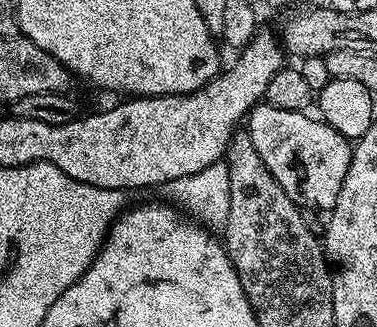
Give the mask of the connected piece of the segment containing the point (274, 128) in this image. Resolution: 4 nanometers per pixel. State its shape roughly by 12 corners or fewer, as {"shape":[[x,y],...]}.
{"shape":[[271,105],[254,146],[303,210],[333,209],[351,142]]}

